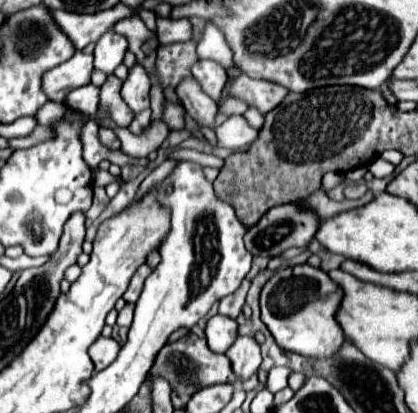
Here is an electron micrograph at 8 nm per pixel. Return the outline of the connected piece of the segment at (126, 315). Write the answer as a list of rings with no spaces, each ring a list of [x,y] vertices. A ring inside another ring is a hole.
[[[126,303],[124,309],[118,313],[118,321],[116,321],[116,325],[120,325],[120,327],[130,327],[130,323],[132,323],[132,315],[134,315],[134,305],[132,305],[132,303]]]

